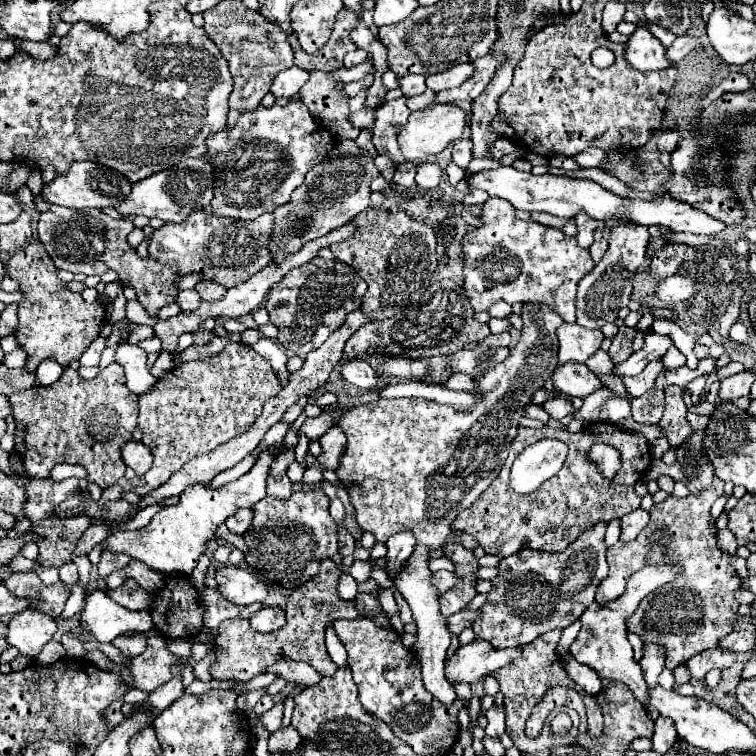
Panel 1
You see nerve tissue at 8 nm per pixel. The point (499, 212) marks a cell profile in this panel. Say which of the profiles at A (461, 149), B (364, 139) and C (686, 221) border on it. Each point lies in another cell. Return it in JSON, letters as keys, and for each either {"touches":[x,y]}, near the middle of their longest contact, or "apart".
{"A":"apart","B":"apart","C":{"touches":[504,200]}}

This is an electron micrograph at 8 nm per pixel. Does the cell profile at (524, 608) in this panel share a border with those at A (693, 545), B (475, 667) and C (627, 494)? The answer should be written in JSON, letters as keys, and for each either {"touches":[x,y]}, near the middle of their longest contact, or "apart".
{"A":{"touches":[604,577]},"B":{"touches":[494,646]},"C":{"touches":[556,552]}}

